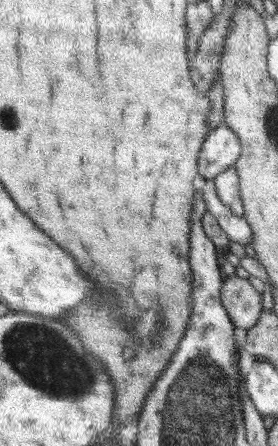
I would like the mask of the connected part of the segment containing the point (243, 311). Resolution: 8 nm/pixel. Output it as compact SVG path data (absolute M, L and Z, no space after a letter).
M234 274L224 280L222 302L230 313L231 322L243 332L258 323L258 316L262 313L260 294L252 288L248 279Z

